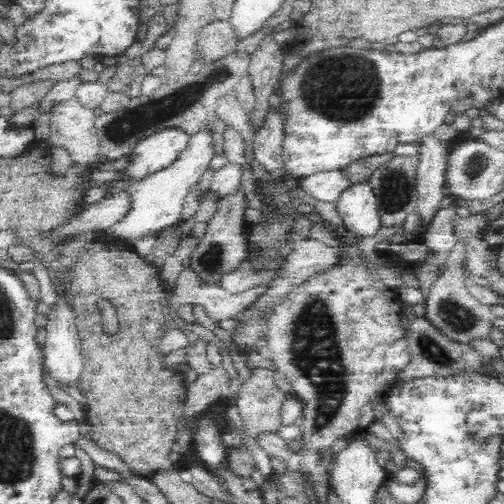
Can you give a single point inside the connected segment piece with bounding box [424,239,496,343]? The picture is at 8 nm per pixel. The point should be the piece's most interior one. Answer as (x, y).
(450, 307)

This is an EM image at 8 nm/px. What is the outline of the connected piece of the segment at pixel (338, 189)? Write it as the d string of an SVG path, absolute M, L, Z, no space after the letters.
M330 170L328 172L316 172L307 178L300 180L299 188L308 196L320 202L335 203L340 194L350 185L342 170Z

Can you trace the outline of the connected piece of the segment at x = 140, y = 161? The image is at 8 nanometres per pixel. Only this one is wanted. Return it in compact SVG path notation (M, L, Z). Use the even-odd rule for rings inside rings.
M166 128L142 140L129 157L125 174L139 180L175 162L188 147L191 136L180 128Z

